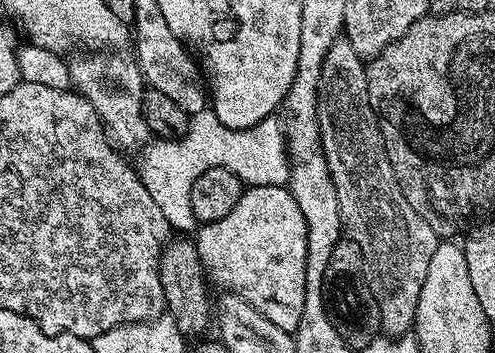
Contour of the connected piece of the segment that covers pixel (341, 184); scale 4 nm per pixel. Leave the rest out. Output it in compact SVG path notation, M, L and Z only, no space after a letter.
M343 37L336 40L335 45L330 49L330 53L326 53L326 61L322 61L320 88L318 89L318 113L320 114L320 136L322 137L322 145L324 146L324 156L326 157L328 168L332 174L334 189L338 193L340 220L344 222L344 231L346 232L347 238L354 240L364 254L364 262L366 264L366 287L374 297L374 301L378 301L380 330L388 337L407 335L413 330L416 321L418 297L422 293L422 285L426 281L426 273L430 273L430 257L434 257L434 249L436 248L438 237L434 233L434 229L430 229L430 225L426 225L426 221L422 221L422 217L418 217L418 213L414 213L414 209L410 209L410 201L406 201L406 197L402 193L400 182L397 181L394 169L388 160L388 154L384 151L384 140L380 137L380 123L376 120L376 114L370 105L370 93L366 85L365 60L360 59L358 53L354 53L354 49L349 45L347 39Z

